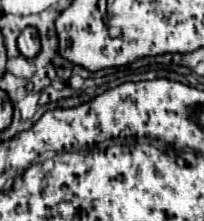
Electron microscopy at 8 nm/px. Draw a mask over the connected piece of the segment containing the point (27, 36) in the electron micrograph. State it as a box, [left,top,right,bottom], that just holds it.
[18,26,40,58]

